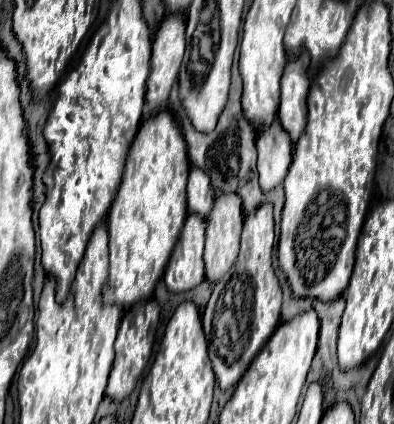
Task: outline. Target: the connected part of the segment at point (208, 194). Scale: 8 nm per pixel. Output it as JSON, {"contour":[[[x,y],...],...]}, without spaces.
{"contour":[[[191,168],[189,184],[187,184],[189,212],[195,212],[201,218],[207,218],[207,214],[213,208],[213,200],[215,200],[215,194],[213,194],[207,174],[203,174],[203,170],[199,170],[199,168]]]}

